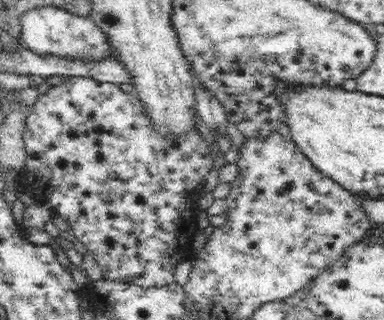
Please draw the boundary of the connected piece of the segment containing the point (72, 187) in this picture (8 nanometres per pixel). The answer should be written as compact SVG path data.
M68 76L60 85L50 86L45 95L37 98L37 104L25 120L26 128L23 130L23 139L28 151L28 160L23 168L21 182L24 190L29 191L35 197L45 197L54 206L68 224L72 226L77 240L93 253L93 256L101 266L103 277L126 283L138 284L144 288L162 287L175 281L176 266L180 262L190 259L192 252L192 238L196 234L196 206L192 200L192 194L196 194L203 186L204 176L216 167L218 163L212 163L216 159L216 152L210 151L210 145L204 140L204 136L196 129L195 124L188 126L184 132L174 134L171 130L159 130L152 118L151 109L144 105L139 93L134 90L124 92L120 85L102 83L86 76Z

